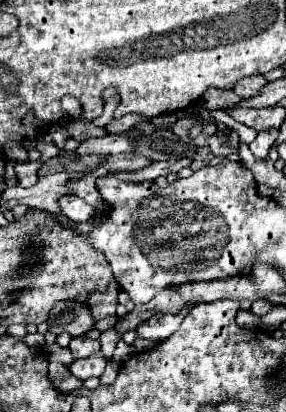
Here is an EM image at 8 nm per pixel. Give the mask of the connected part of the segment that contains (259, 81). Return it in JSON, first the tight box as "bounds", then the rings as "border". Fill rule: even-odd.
{"bounds":[234,76,268,98],"border":[[[252,76],[252,78],[242,78],[236,86],[234,92],[242,98],[250,98],[250,96],[258,96],[260,90],[268,84],[268,80],[264,76]]]}

